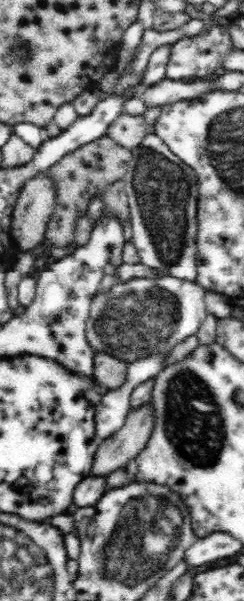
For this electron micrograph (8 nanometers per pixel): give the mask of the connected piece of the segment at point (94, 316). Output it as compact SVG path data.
M165 275L156 278L131 278L126 282L118 282L110 289L96 294L92 300L87 326L84 328L88 345L95 353L100 351L112 354L120 361L128 363L156 355L164 360L177 344L184 342L189 336L196 335L208 316L204 305L205 290L195 281Z

